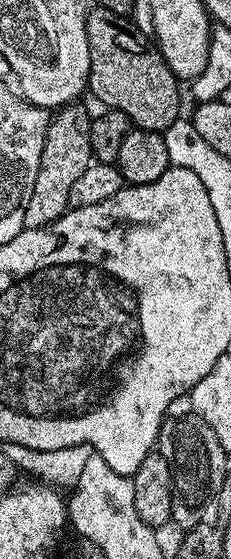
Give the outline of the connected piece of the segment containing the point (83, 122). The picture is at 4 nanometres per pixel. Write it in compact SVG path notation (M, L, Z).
M81 102L66 104L50 119L43 142L42 161L39 162L38 177L31 190L31 198L25 203L25 227L42 228L55 222L64 212L69 211L71 186L83 170L93 160L91 138L89 137L89 121L91 112L81 105Z

